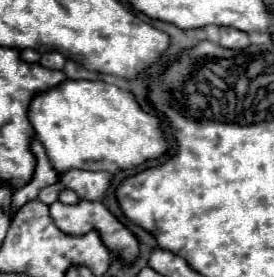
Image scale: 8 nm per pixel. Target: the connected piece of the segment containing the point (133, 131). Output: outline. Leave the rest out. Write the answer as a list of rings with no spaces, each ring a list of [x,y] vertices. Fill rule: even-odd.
[[[65,80],[37,94],[29,106],[29,120],[43,144],[51,166],[63,174],[71,168],[107,170],[111,174],[159,160],[169,152],[159,116],[141,108],[137,98],[123,88],[101,80]]]

